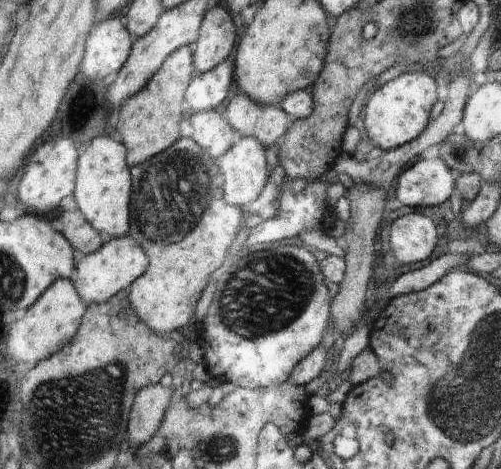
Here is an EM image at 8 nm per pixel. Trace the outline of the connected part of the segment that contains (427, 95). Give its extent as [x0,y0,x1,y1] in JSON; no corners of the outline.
[360,71,437,151]

